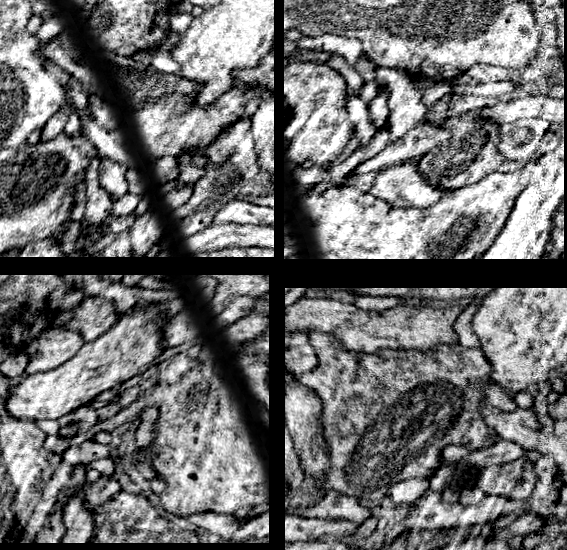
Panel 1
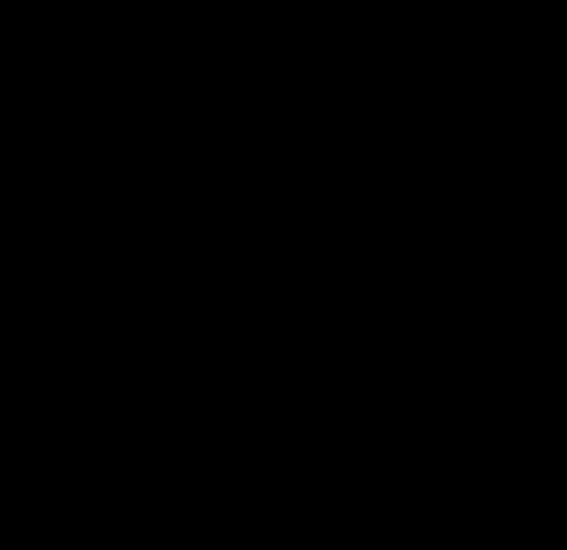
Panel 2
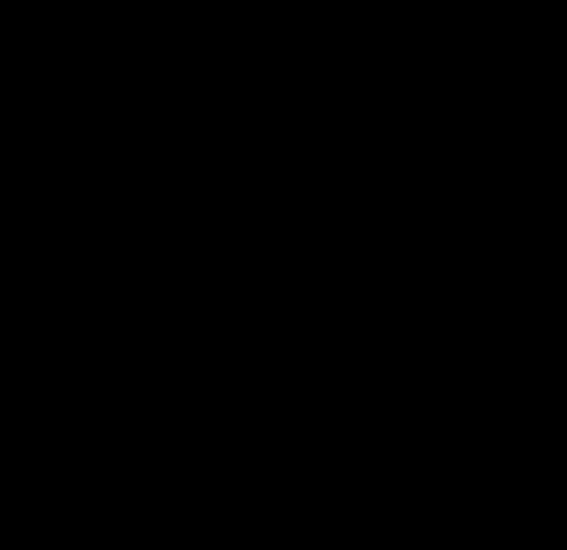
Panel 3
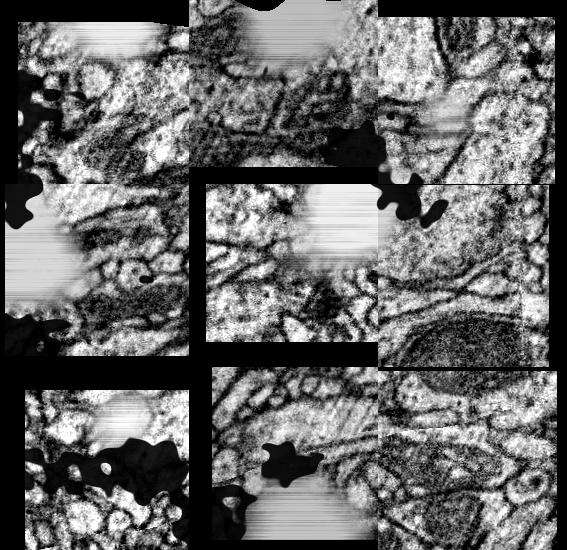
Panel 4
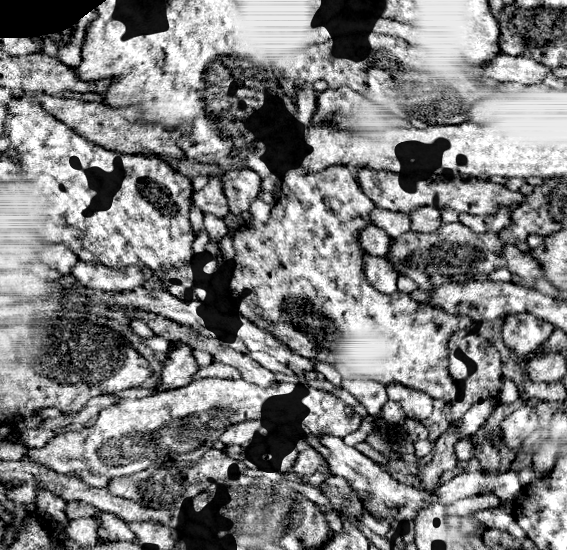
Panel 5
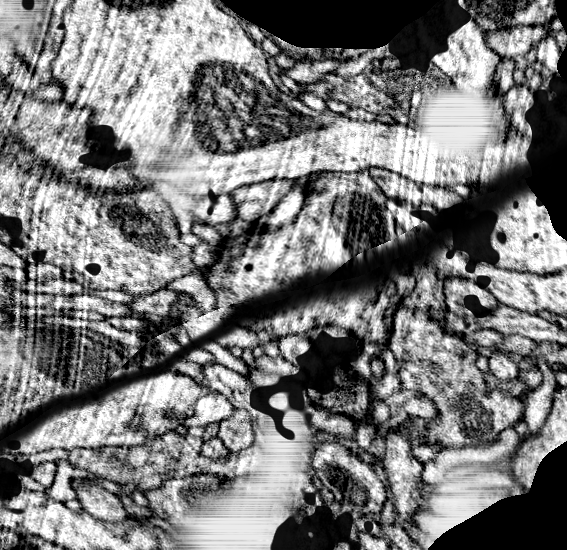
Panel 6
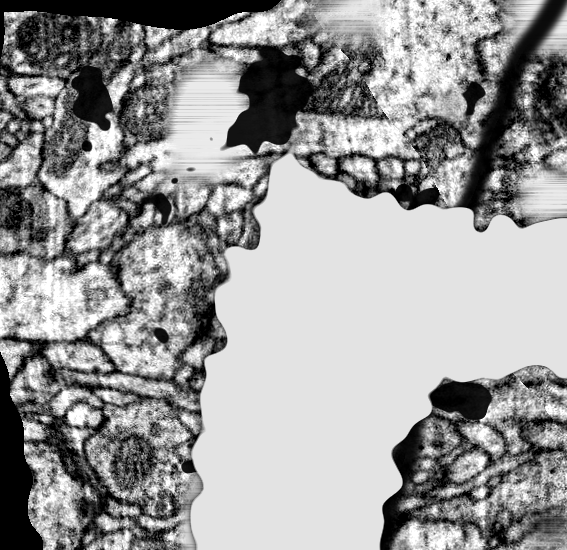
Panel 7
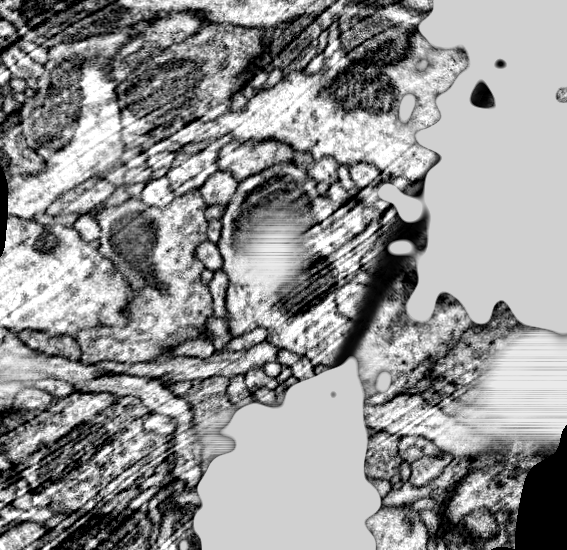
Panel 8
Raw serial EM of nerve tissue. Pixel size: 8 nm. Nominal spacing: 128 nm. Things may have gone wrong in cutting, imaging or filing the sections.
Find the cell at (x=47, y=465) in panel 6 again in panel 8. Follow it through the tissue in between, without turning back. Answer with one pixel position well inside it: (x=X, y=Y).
(x=411, y=449)

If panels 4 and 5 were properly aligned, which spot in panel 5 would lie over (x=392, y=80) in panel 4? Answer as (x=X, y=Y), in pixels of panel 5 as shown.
(x=139, y=41)

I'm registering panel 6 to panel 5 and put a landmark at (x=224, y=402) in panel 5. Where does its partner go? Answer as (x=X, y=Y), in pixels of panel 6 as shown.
(x=173, y=392)

